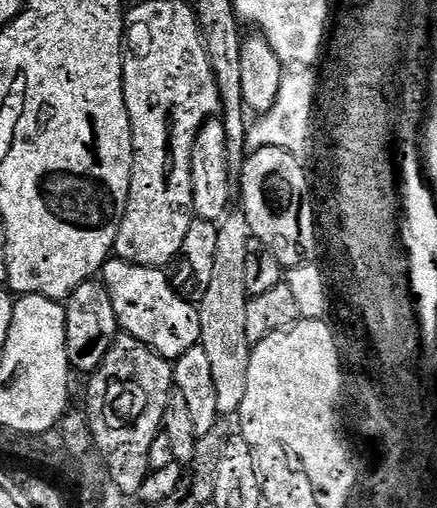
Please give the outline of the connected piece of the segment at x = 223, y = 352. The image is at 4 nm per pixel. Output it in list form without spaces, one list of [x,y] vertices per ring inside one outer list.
[[[241,210],[228,211],[219,224],[217,258],[213,258],[213,282],[205,290],[205,298],[198,301],[201,318],[200,345],[213,370],[214,389],[217,392],[219,416],[234,417],[245,399],[245,382],[249,378],[249,358],[253,345],[245,338],[245,310],[249,299],[246,292],[246,256],[252,251],[251,227]]]

